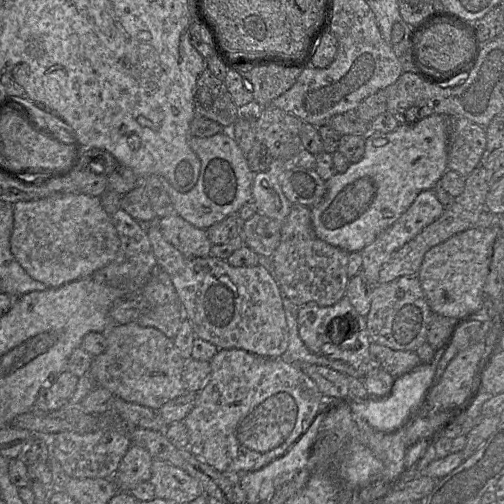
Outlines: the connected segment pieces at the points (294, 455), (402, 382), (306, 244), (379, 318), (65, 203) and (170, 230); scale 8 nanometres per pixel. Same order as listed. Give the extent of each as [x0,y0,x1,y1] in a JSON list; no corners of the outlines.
[[240,411,325,502],[344,350,445,432],[270,204,350,307],[366,275,432,351],[11,193,120,287],[157,213,212,258]]

